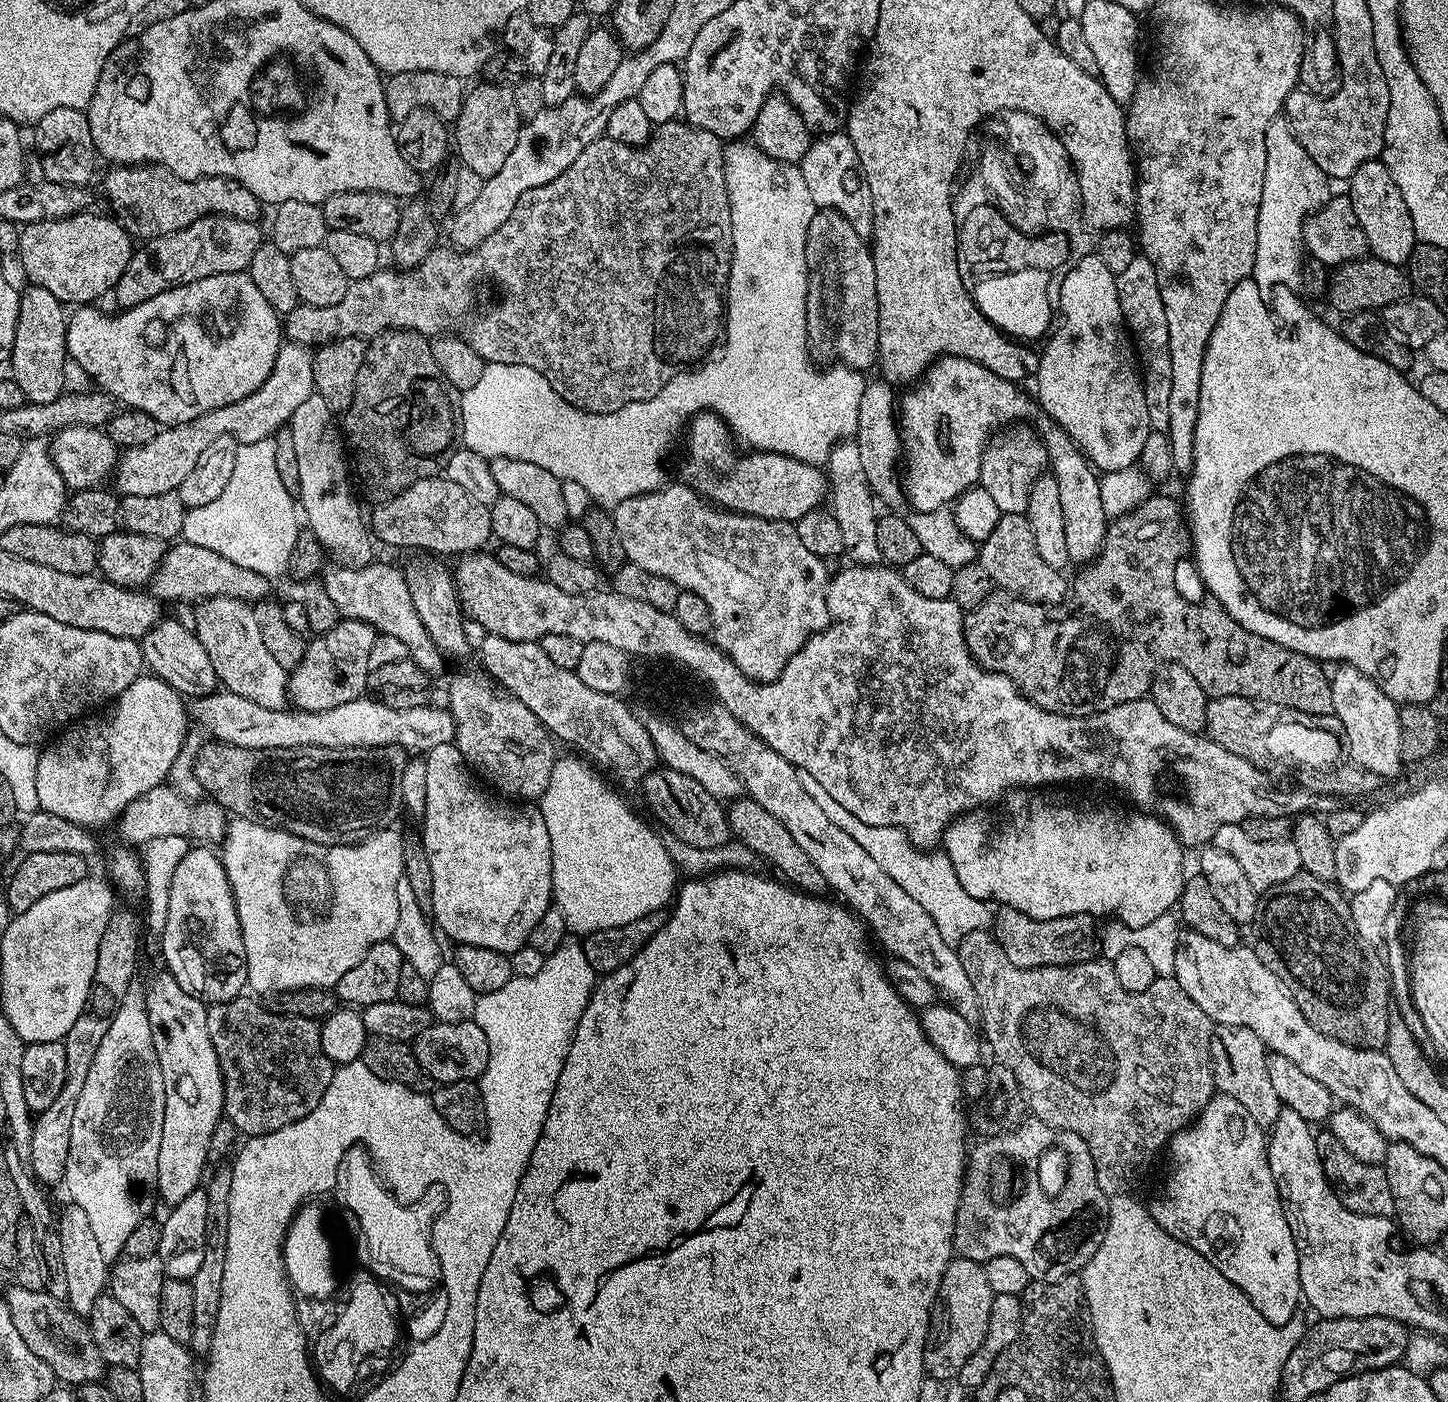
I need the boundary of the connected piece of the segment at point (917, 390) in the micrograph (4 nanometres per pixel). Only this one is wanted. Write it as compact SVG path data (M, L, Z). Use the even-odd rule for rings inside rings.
M942 356L928 365L924 375L905 391L909 392L901 400L899 397L898 427L904 463L902 492L907 502L912 503L913 513L941 511L979 481L982 454L994 433L1009 422L1028 422L1038 412L1037 401L1020 388L1023 387L1017 381L998 378L998 374L986 370L986 366L978 362L961 356Z

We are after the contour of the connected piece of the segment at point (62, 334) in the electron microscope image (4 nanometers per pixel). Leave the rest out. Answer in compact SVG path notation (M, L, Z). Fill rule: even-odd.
M28 284L20 293L20 313L18 314L18 326L14 336L12 358L10 361L10 376L22 390L25 401L29 404L46 404L54 402L63 396L66 391L64 385L64 367L69 367L68 354L68 318L69 313L65 305L60 303L50 290L42 290L42 286Z

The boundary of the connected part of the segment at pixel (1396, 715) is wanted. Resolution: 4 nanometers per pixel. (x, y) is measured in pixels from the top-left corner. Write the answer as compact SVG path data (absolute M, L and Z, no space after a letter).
M1341 666L1331 680L1333 713L1342 722L1344 742L1350 746L1354 764L1373 771L1378 777L1396 776L1405 767L1402 758L1402 726L1400 708L1362 670Z

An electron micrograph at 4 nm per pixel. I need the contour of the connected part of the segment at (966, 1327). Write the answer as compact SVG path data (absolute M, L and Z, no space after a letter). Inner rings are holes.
M956 1256L948 1263L936 1298L934 1323L929 1327L928 1344L924 1348L924 1370L929 1377L955 1377L966 1358L980 1349L990 1322L993 1295L981 1261Z

